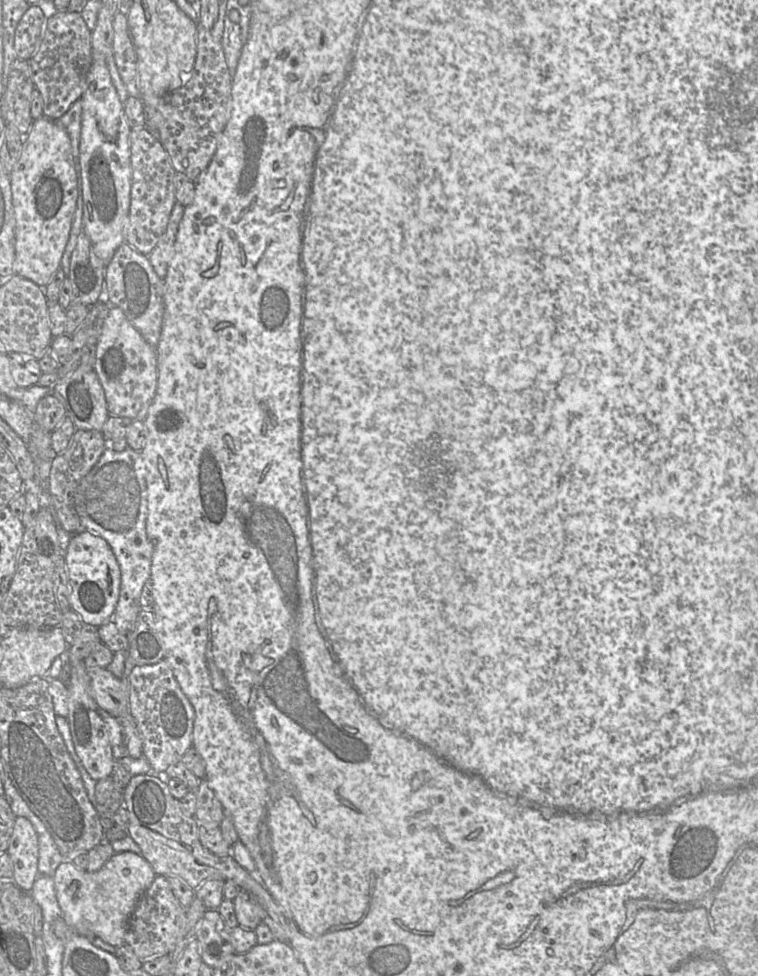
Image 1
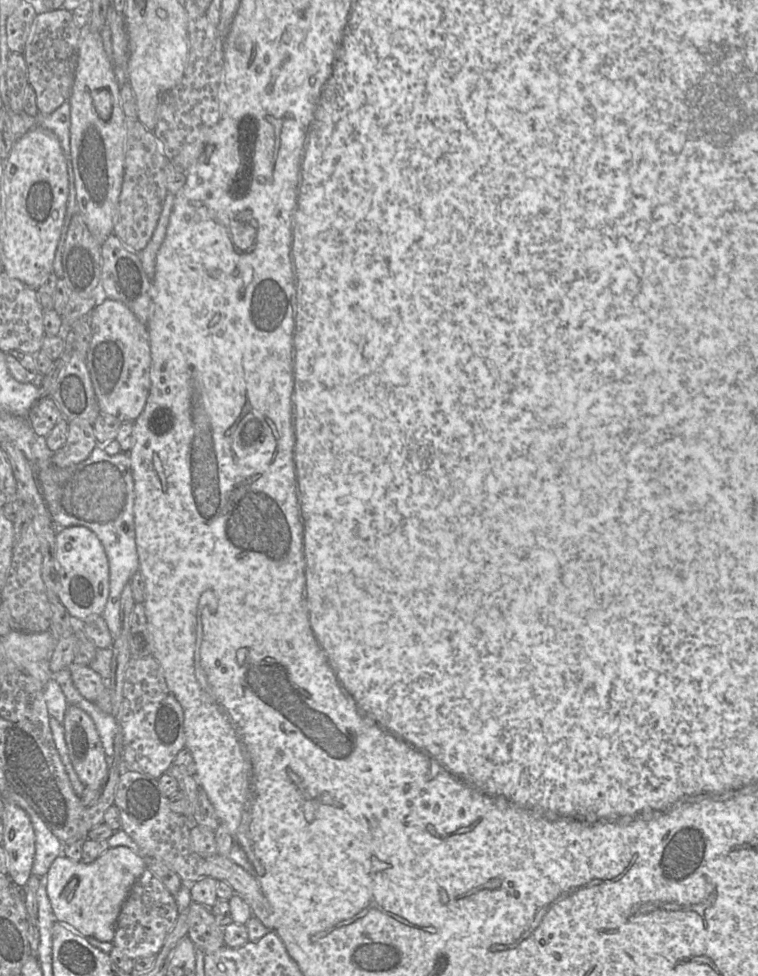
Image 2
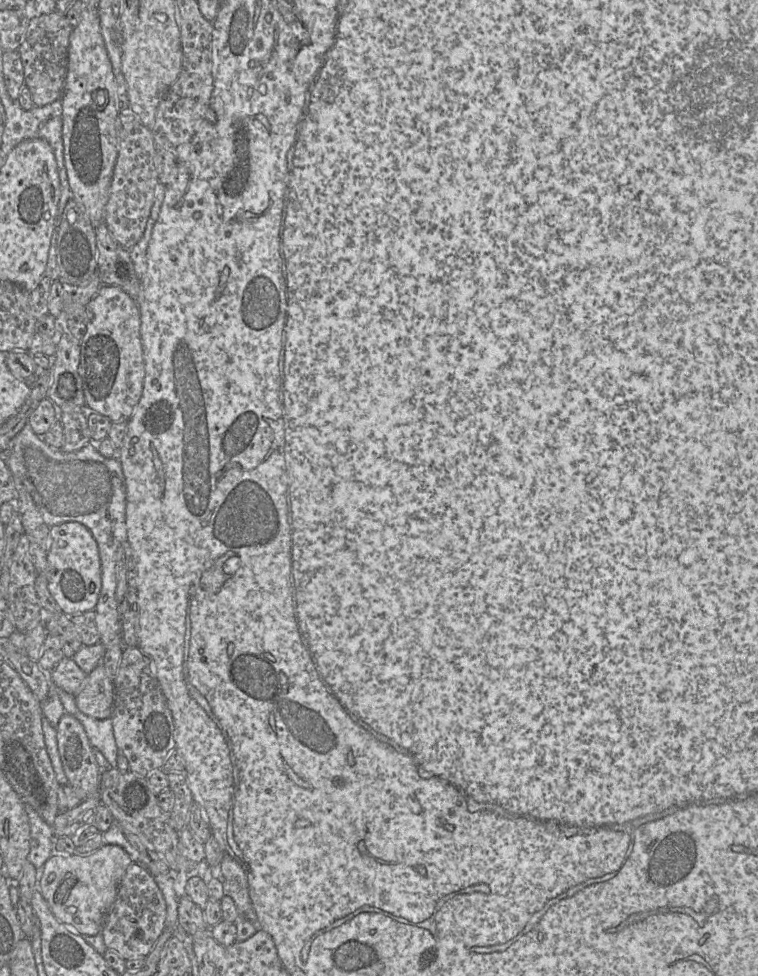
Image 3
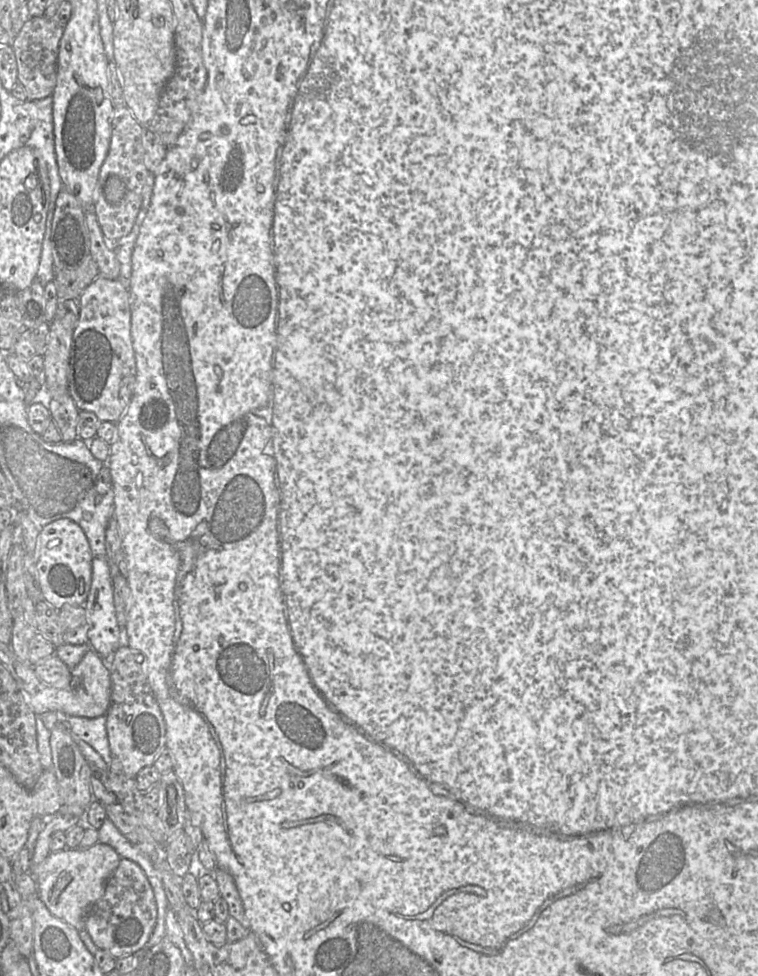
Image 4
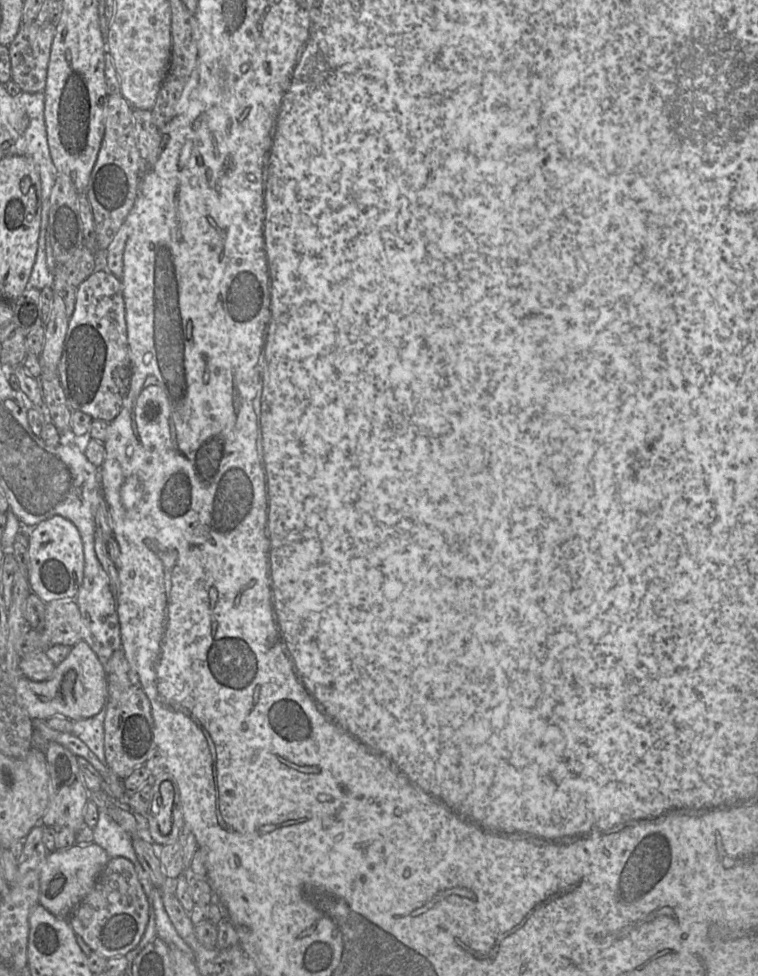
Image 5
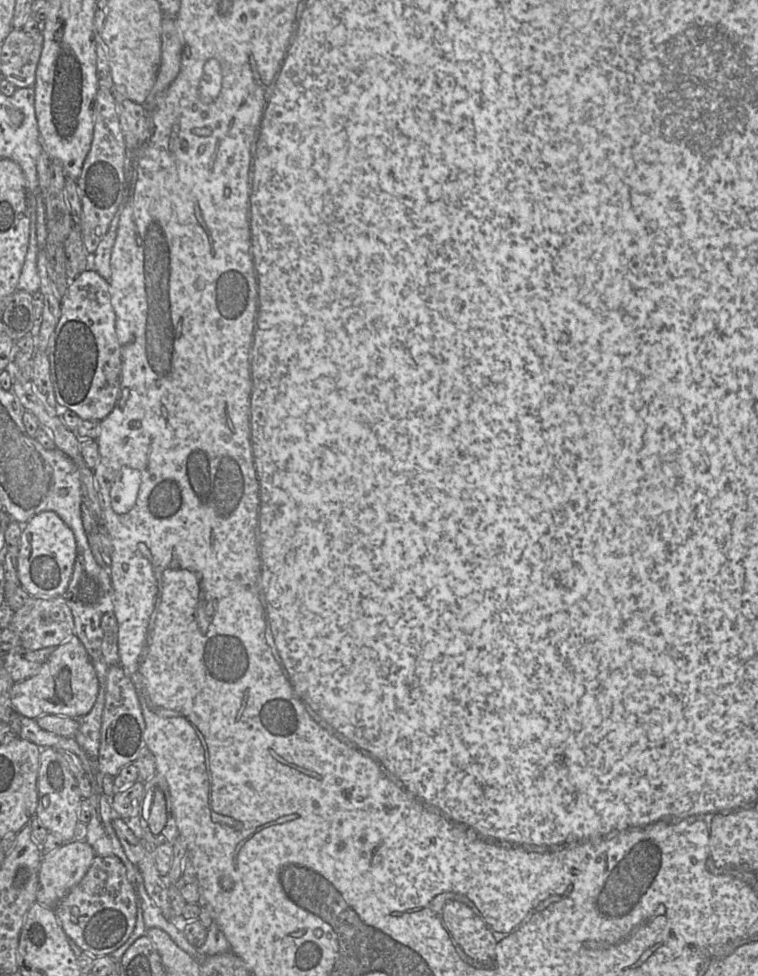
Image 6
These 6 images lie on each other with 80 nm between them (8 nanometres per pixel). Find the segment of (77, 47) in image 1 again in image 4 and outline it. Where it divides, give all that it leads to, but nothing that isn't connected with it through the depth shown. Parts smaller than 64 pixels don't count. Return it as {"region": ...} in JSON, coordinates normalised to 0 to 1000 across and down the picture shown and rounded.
{"region":[[[58,16],[40,17],[16,42],[20,54],[24,83],[34,93],[37,102],[53,102],[66,99],[75,83],[75,63],[79,41],[84,28]]]}

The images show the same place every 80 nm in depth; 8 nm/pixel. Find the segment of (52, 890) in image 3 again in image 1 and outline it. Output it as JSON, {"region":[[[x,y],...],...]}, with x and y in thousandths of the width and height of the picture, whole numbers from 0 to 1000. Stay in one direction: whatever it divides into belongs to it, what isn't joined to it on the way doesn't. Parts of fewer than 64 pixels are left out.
{"region":[[[175,873],[150,874],[139,886],[125,892],[106,891],[94,882],[82,883],[69,897],[80,941],[98,954],[113,960],[129,960],[157,970],[165,968],[172,938],[186,917],[206,899],[199,886]]]}

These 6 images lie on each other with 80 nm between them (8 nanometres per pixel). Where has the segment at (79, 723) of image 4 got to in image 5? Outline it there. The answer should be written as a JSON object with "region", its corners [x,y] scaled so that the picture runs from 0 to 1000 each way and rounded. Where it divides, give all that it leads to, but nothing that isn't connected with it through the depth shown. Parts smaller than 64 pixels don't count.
{"region":[[[140,722],[123,735],[98,738],[95,751],[112,761],[128,777],[140,784],[137,768],[139,733]]]}

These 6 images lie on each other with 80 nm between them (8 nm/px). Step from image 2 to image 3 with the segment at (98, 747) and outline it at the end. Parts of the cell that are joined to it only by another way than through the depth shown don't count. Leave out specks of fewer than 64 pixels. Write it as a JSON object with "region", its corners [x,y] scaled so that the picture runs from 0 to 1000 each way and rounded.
{"region":[[[87,731],[79,737],[74,750],[77,770],[91,804],[98,809],[111,810],[113,817],[124,815],[129,811],[135,788],[128,783],[125,766],[120,763],[109,743],[102,736]]]}

